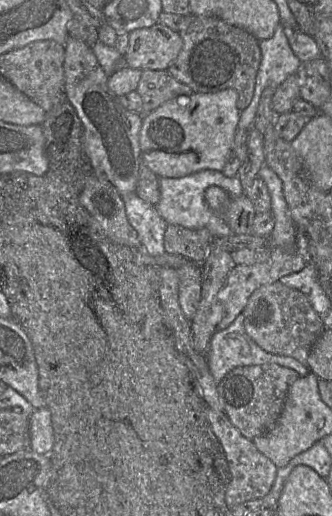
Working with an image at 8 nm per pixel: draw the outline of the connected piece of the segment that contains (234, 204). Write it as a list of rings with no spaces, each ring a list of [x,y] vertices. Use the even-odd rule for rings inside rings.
[[[210,186],[205,190],[204,197],[209,208],[224,218],[232,233],[251,233],[256,212],[245,194],[232,198],[221,187]]]

